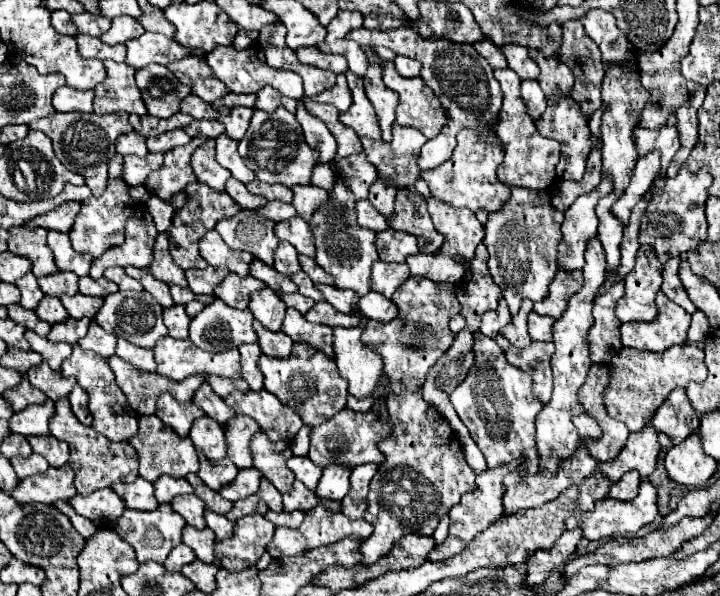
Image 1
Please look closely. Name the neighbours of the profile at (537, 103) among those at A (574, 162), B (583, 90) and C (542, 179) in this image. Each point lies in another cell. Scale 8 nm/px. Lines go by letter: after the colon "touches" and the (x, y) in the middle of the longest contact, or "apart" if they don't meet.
A: touches (544, 111)
B: apart
C: touches (524, 103)

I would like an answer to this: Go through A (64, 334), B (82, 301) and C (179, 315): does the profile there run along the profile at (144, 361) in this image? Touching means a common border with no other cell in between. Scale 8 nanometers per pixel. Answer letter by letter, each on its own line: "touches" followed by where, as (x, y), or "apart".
A: apart
B: apart
C: apart

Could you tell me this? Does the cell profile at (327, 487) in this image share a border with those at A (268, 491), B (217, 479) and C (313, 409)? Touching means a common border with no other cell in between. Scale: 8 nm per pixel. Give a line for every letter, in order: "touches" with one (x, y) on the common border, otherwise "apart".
A: apart
B: apart
C: apart

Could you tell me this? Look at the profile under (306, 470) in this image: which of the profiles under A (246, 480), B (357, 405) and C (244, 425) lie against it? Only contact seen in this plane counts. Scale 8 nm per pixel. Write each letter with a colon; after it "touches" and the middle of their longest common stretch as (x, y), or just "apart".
A: apart
B: apart
C: apart

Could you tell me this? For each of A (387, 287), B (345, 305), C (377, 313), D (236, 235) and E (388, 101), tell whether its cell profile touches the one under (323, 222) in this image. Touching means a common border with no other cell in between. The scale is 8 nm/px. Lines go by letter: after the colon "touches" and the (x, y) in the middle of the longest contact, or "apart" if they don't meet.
A: touches (370, 275)
B: touches (345, 289)
C: touches (363, 295)
D: apart
E: apart

